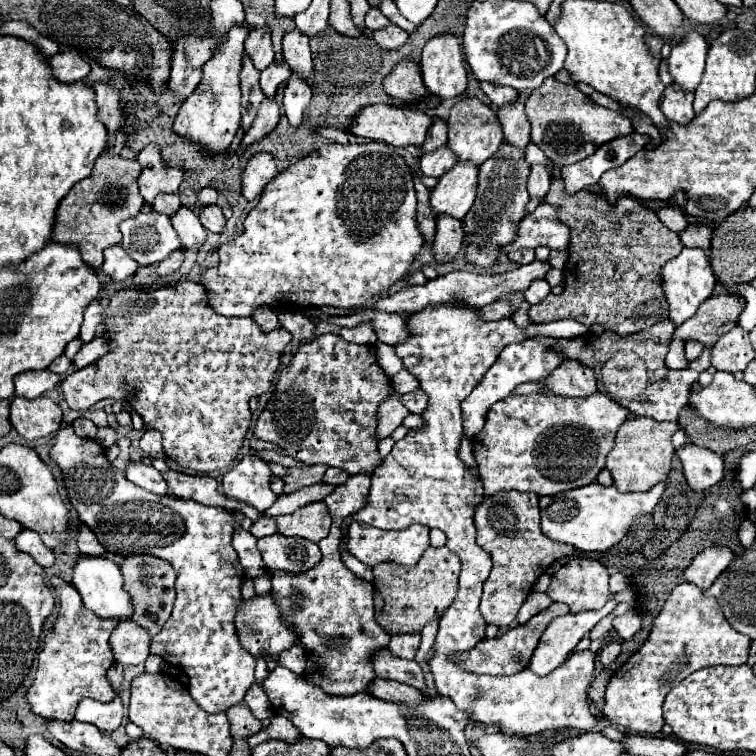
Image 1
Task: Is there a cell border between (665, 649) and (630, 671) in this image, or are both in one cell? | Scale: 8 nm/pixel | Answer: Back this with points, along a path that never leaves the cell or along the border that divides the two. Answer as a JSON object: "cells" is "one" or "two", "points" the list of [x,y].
{"cells":"one","points":[[670,658],[657,672]]}

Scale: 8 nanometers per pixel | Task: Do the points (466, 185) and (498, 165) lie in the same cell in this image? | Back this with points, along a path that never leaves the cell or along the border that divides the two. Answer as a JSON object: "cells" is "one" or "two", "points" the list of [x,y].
{"cells":"two","points":[[462,220],[472,208],[476,198],[479,168]]}

